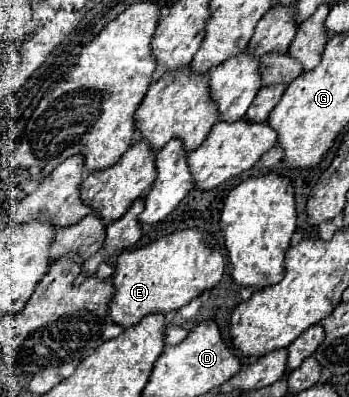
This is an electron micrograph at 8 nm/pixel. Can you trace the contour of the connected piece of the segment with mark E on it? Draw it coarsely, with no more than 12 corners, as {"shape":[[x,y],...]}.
{"shape":[[201,228],[125,250],[109,316],[129,328],[217,286]]}

